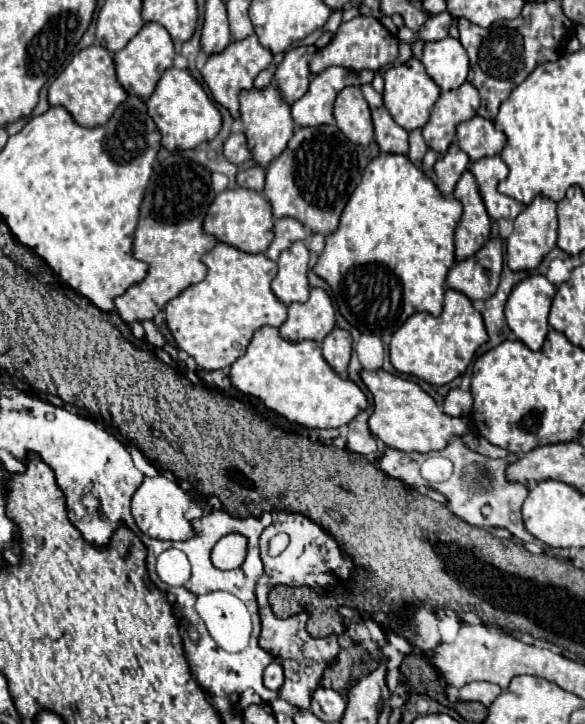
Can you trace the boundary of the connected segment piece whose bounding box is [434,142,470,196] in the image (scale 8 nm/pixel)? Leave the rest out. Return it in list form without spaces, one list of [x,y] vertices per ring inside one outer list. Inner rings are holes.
[[[452,142],[448,152],[436,162],[436,166],[434,166],[436,176],[438,176],[436,184],[444,196],[452,196],[458,178],[468,168],[468,162],[470,162],[468,154],[456,142]]]

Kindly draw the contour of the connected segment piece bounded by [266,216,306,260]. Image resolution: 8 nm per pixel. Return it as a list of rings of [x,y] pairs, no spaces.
[[[286,216],[286,218],[278,218],[274,222],[274,234],[276,236],[274,236],[270,248],[266,250],[266,256],[270,260],[278,260],[280,252],[286,250],[286,248],[290,248],[292,242],[304,240],[306,238],[306,226],[300,224],[296,218]]]

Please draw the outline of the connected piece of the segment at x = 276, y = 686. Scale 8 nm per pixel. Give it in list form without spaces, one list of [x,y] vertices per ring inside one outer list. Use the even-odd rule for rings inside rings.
[[[272,662],[264,670],[264,686],[274,691],[278,691],[284,683],[283,668],[280,664]]]

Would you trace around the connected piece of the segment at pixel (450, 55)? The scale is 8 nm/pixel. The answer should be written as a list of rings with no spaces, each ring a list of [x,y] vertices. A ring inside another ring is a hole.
[[[452,36],[434,42],[424,42],[422,64],[428,76],[442,90],[454,90],[466,82],[468,54],[460,40]]]

